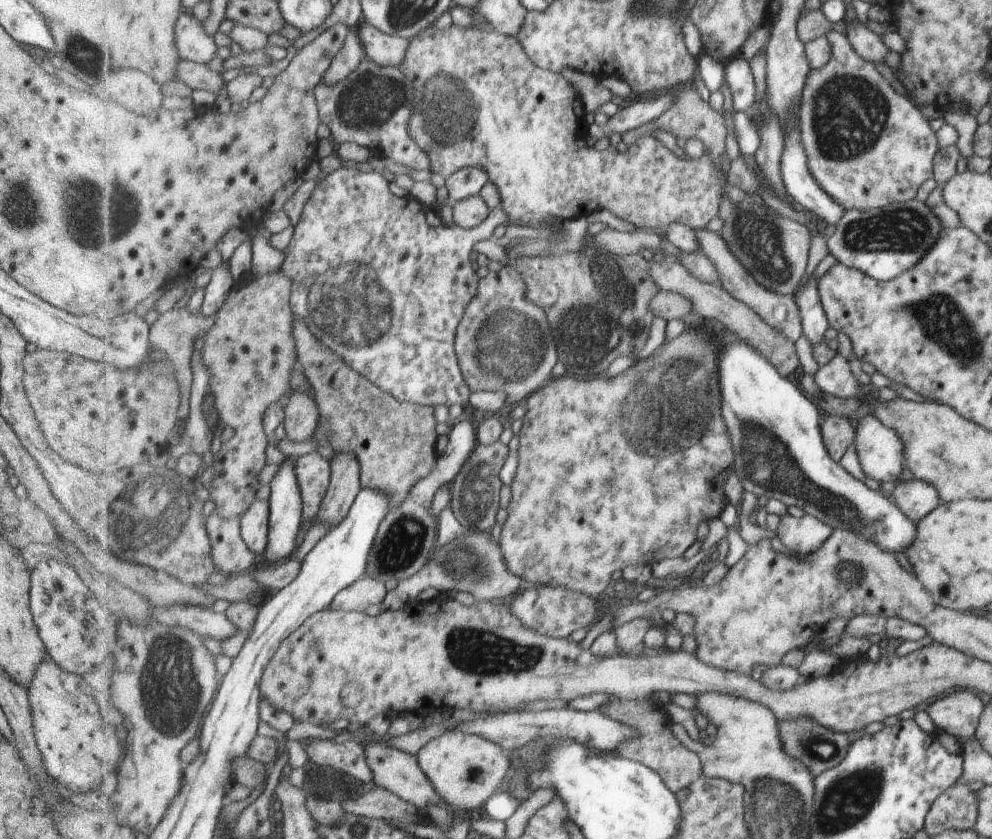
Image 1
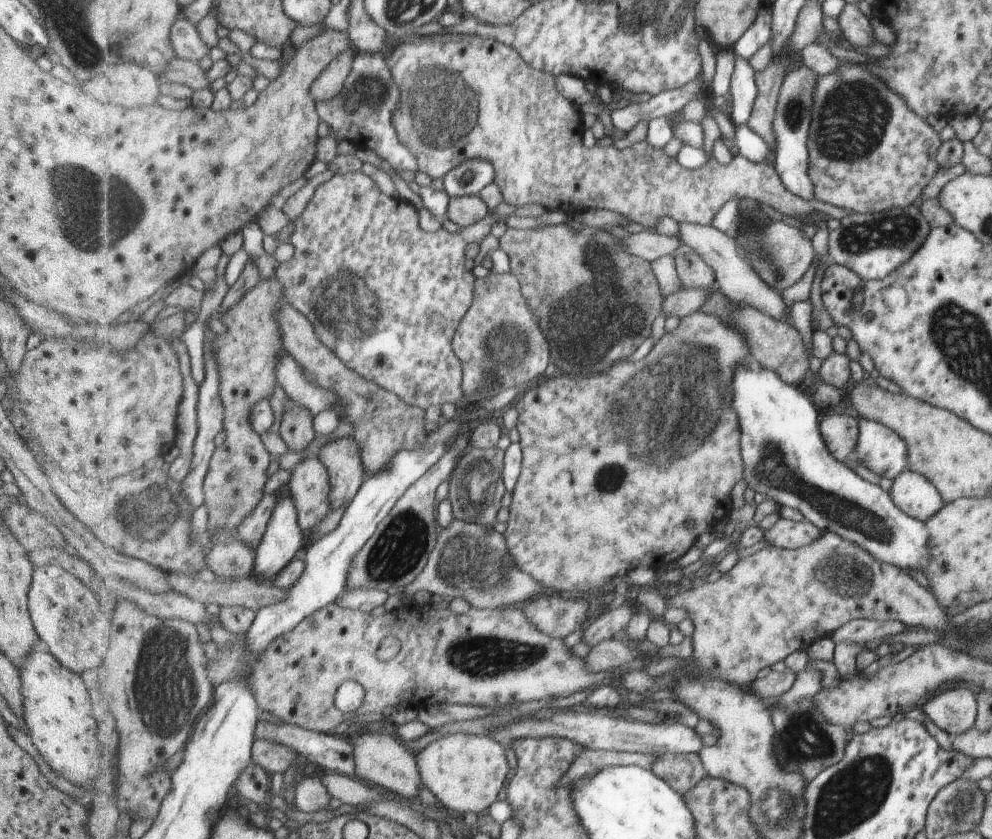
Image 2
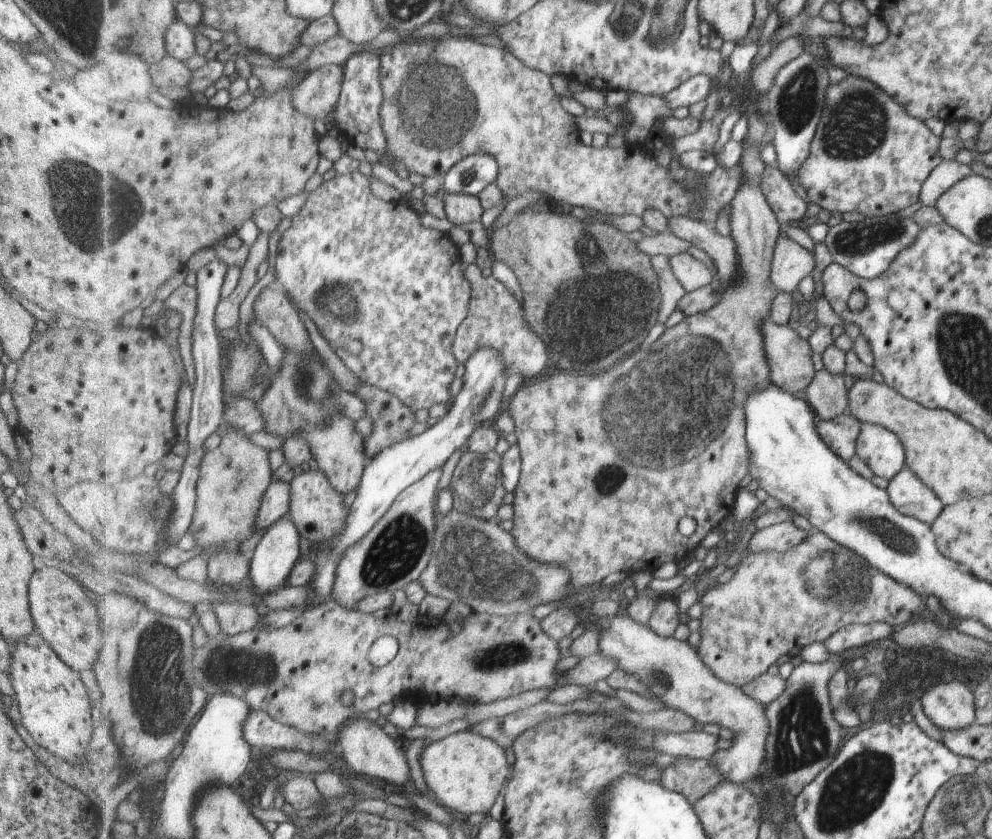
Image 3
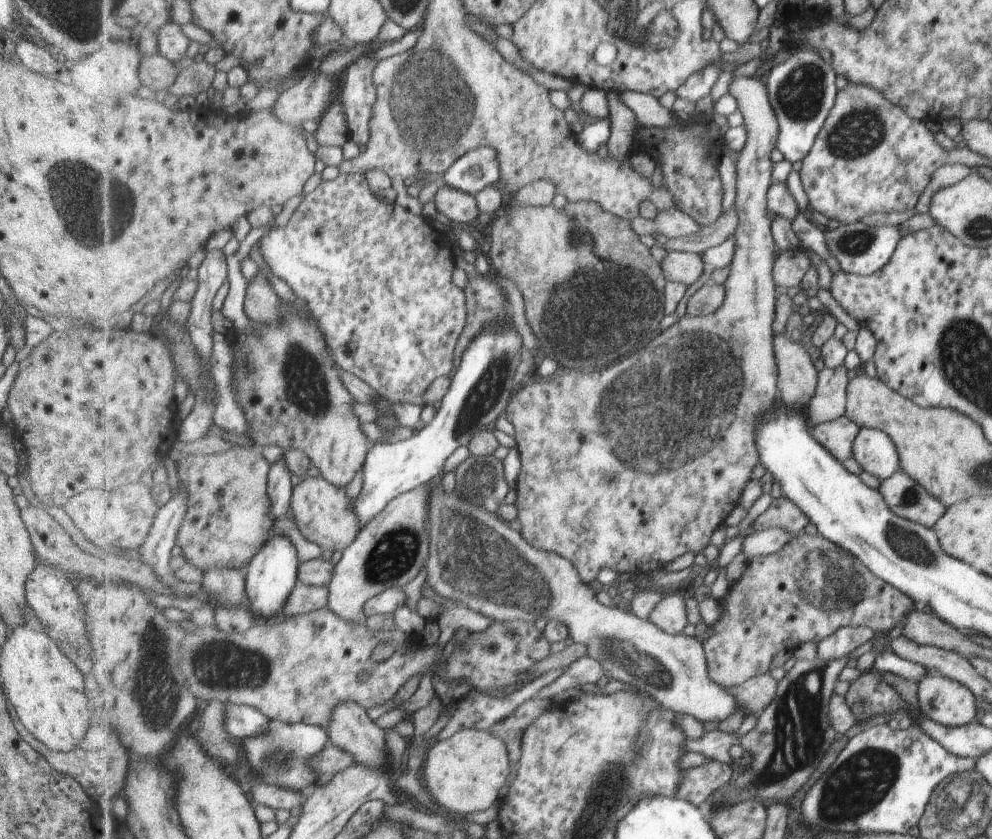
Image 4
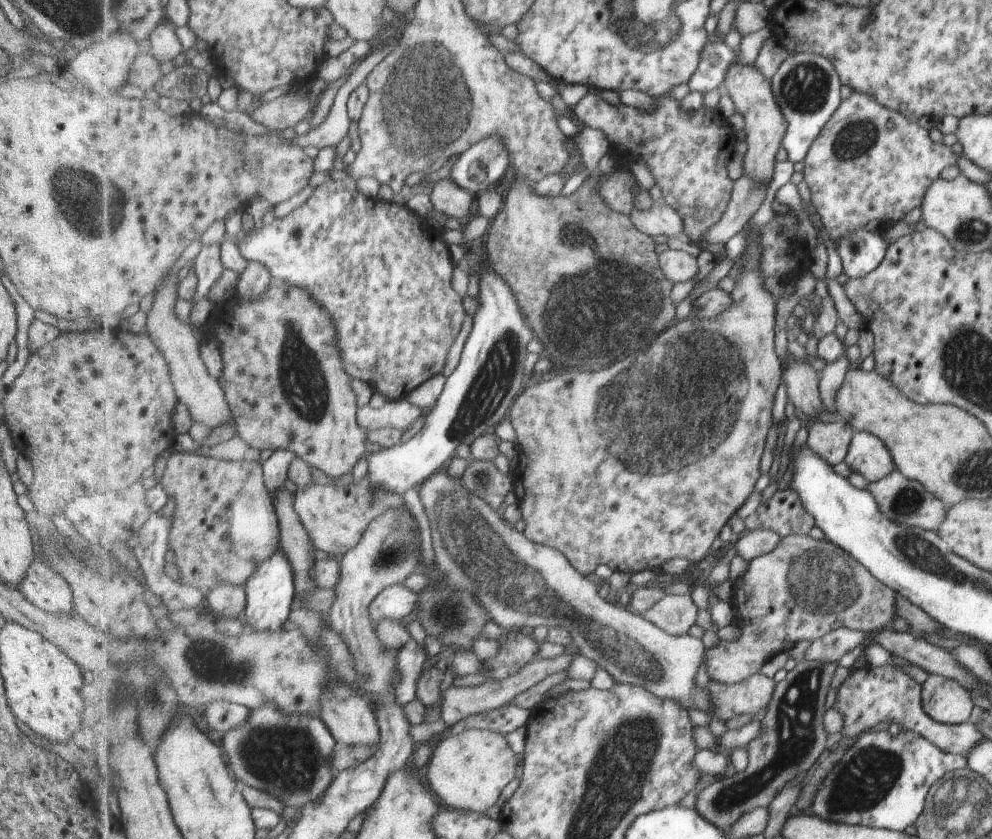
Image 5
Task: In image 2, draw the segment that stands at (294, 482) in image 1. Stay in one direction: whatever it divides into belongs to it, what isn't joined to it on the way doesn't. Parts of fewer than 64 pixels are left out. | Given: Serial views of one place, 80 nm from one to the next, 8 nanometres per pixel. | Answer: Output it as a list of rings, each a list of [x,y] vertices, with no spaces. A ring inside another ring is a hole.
[[[283,486],[276,491],[280,500],[275,507],[273,516],[268,524],[266,533],[255,550],[256,561],[254,562],[253,576],[259,581],[271,581],[297,556],[306,550],[306,538],[304,530],[299,522],[299,514],[288,486]]]

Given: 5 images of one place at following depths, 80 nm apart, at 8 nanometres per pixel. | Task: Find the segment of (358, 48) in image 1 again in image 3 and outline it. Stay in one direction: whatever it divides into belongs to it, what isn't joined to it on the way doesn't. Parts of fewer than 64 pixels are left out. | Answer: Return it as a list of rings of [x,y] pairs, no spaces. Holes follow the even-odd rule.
[[[341,63],[325,65],[311,74],[293,90],[295,108],[316,121],[329,122],[341,95],[343,74],[345,66]]]

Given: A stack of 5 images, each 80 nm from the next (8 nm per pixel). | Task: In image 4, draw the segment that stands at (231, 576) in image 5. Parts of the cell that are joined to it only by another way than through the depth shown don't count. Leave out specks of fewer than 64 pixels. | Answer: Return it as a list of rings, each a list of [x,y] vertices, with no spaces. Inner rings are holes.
[[[231,446],[223,455],[207,456],[200,459],[191,455],[179,463],[180,482],[185,482],[189,492],[189,508],[185,522],[179,530],[179,545],[184,553],[181,560],[191,562],[199,570],[209,573],[213,569],[235,566],[242,568],[243,564],[251,563],[257,557],[257,552],[271,540],[271,530],[275,520],[271,514],[269,499],[269,472],[271,464],[265,460],[257,447]]]

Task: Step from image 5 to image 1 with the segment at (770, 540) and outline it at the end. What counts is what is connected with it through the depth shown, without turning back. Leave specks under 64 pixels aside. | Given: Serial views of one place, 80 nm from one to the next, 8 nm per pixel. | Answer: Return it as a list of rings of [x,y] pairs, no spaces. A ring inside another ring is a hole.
[[[786,513],[780,516],[775,537],[779,538],[785,548],[806,555],[813,554],[832,532],[833,528],[829,524],[817,520],[815,516],[805,514],[799,518],[793,518]]]

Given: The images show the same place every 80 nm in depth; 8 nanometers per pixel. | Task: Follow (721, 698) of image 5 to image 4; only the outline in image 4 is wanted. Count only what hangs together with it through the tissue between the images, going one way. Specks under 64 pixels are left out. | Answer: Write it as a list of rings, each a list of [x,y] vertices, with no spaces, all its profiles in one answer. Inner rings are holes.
[[[769,673],[754,677],[746,684],[731,687],[730,690],[740,699],[741,706],[753,714],[759,715],[765,711],[765,706],[773,700],[775,682],[769,678]]]

